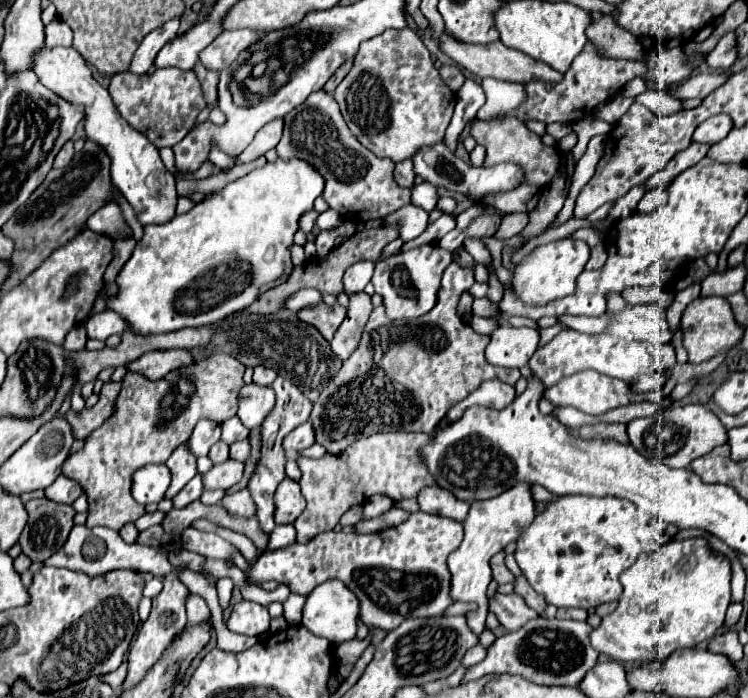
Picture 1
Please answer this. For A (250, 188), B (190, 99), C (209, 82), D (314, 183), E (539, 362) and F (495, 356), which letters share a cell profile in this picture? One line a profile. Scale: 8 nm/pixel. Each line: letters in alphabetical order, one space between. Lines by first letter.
A D
B
C
E
F

